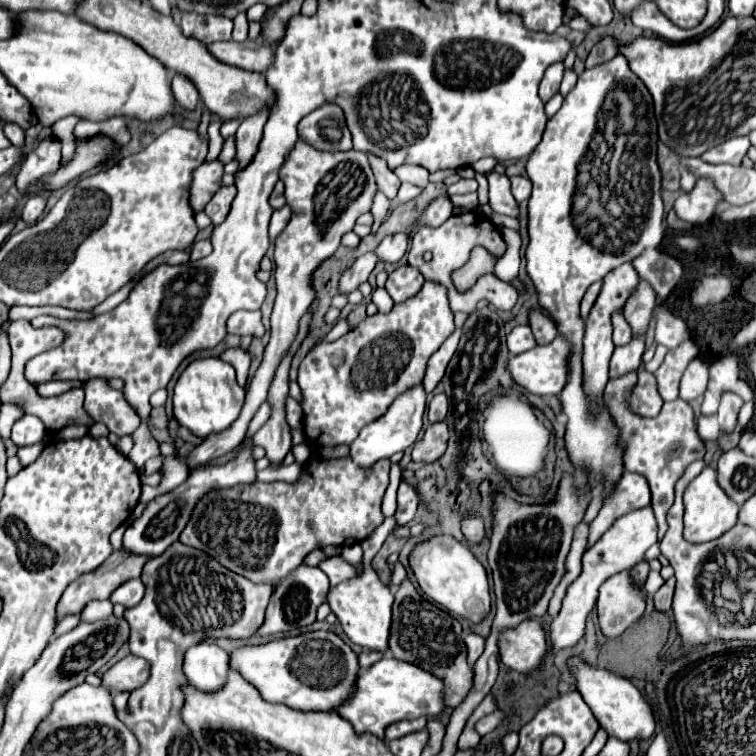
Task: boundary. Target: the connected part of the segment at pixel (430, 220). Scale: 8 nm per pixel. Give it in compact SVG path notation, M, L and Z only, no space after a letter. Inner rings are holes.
M440 196L440 198L436 198L426 208L426 212L424 212L424 224L428 224L430 228L438 228L450 216L452 216L452 202L450 202L448 196Z

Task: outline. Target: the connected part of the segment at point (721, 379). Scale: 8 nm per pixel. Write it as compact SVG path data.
M724 356L724 358L716 360L710 366L710 382L708 382L708 390L704 394L702 414L714 414L714 412L717 412L720 396L724 392L734 392L744 402L754 398L752 388L740 378L736 356Z

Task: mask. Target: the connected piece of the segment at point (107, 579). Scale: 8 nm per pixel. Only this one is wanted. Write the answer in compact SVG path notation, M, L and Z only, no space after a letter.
M114 550L112 556L108 556L108 560L100 564L100 568L86 572L66 588L58 604L58 618L84 610L88 600L110 598L110 594L120 584L132 578L140 578L142 568L148 560L148 556L132 556L130 552Z

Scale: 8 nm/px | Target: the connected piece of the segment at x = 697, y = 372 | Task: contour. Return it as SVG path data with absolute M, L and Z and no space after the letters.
M696 358L684 372L680 382L680 398L690 402L704 394L708 382L708 364L704 364L700 358Z

